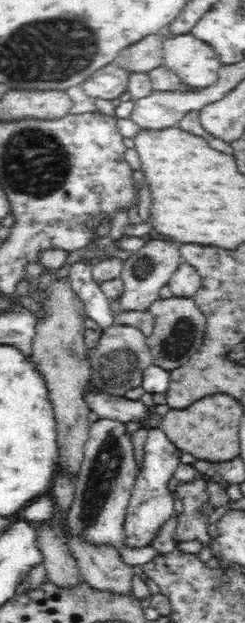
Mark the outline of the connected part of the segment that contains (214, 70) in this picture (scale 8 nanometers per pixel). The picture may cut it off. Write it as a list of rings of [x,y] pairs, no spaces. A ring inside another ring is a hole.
[[[191,33],[169,35],[163,42],[163,66],[173,71],[183,84],[206,89],[218,82],[224,66],[206,42]]]

